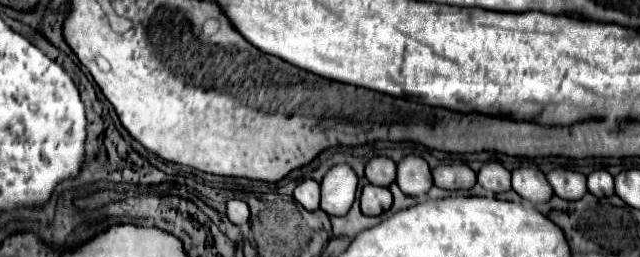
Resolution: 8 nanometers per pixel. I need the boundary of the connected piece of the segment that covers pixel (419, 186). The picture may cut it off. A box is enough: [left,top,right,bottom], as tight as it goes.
[397,156,433,196]

